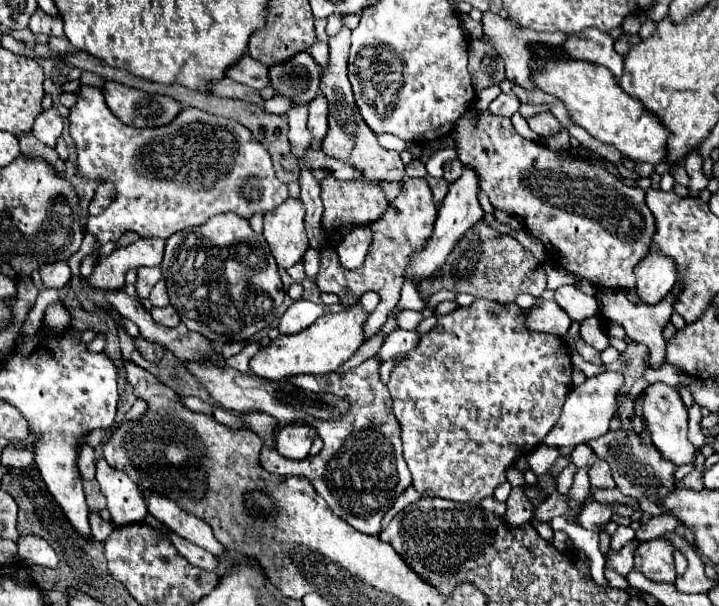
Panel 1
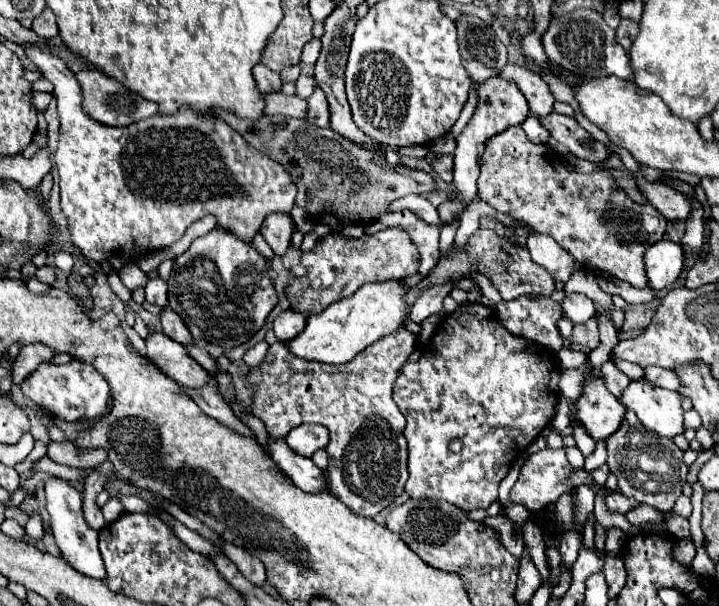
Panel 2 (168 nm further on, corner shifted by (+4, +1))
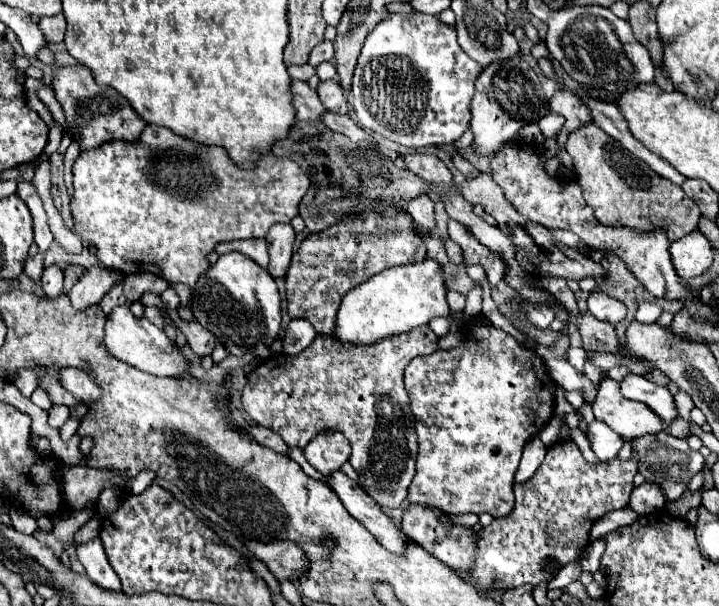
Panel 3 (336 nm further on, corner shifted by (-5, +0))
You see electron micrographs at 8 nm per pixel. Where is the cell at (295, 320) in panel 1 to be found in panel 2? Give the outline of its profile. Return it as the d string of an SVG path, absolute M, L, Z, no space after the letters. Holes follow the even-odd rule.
M290 308L290 310L284 310L276 316L274 334L280 342L286 342L286 340L292 340L294 336L298 336L304 326L306 326L306 316Z

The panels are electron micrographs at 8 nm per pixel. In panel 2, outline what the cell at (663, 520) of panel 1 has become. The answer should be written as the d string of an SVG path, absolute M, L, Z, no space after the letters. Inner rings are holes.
M680 496L680 498L676 500L674 508L672 508L668 514L664 514L664 522L666 522L666 520L670 520L670 518L672 518L672 514L678 514L678 516L688 518L688 516L692 514L692 504L690 504L690 498L688 498L688 496Z

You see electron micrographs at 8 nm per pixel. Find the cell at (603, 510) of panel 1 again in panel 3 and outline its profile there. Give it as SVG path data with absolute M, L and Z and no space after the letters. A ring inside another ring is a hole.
M643 483L633 489L629 507L635 513L655 513L661 511L667 505L667 497L663 495L663 489L659 483Z

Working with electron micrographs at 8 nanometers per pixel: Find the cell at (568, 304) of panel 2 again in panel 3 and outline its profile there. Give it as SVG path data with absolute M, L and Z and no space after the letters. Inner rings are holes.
M593 291L587 299L587 305L589 305L591 315L595 315L601 321L609 321L613 325L621 323L627 315L627 307L603 291Z

